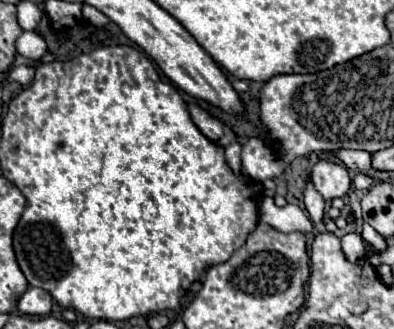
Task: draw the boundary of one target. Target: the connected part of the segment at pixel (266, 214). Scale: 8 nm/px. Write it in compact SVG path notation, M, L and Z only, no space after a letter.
M261 195L259 197L259 221L271 225L273 229L281 231L281 233L311 233L313 223L307 219L305 211L297 205L285 205L285 207L277 207L273 203L271 197Z

